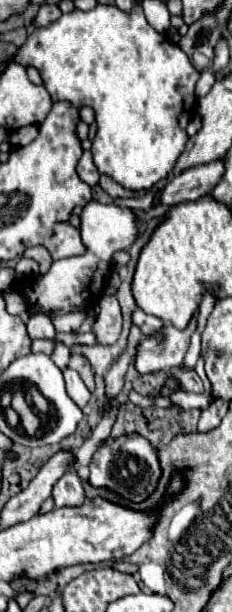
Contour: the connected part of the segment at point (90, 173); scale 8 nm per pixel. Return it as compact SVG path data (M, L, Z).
M84 150L82 158L80 158L80 162L78 162L76 172L78 172L78 176L80 176L80 178L82 178L82 180L84 180L88 186L98 184L100 174L98 174L98 170L96 170L94 162L92 162L92 152L90 152L90 150Z

